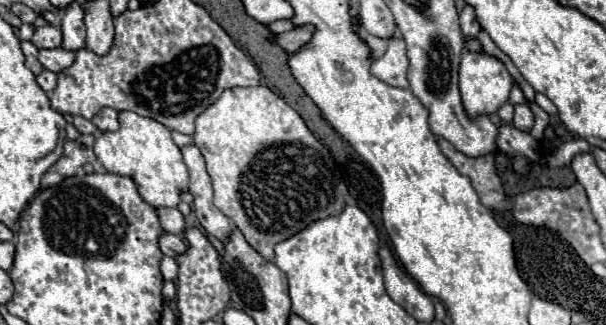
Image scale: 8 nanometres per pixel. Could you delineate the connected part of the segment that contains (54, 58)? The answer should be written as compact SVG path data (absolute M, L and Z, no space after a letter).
M54 48L54 50L40 50L38 60L40 60L40 64L46 70L58 74L58 72L62 72L64 68L68 68L74 62L74 56L76 56L76 52L68 52L68 50L62 50L62 48Z

